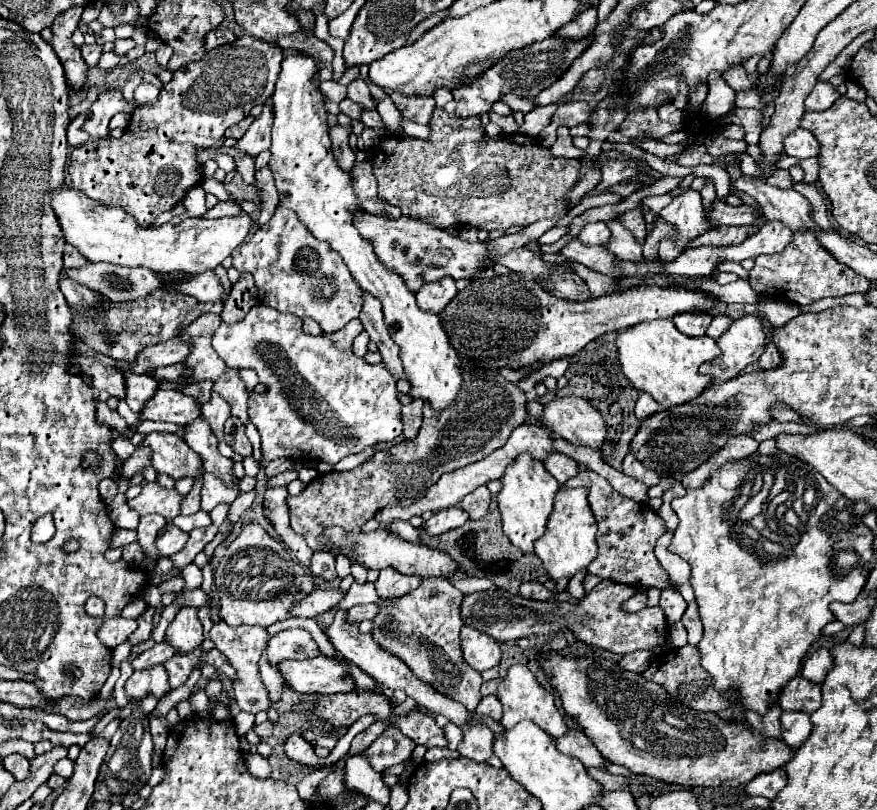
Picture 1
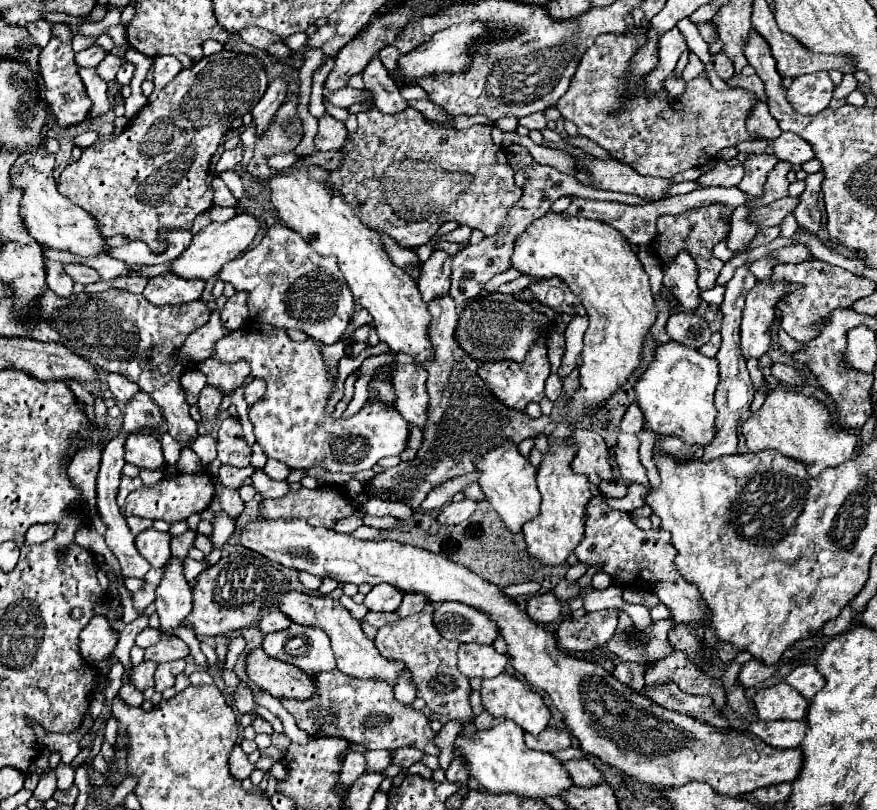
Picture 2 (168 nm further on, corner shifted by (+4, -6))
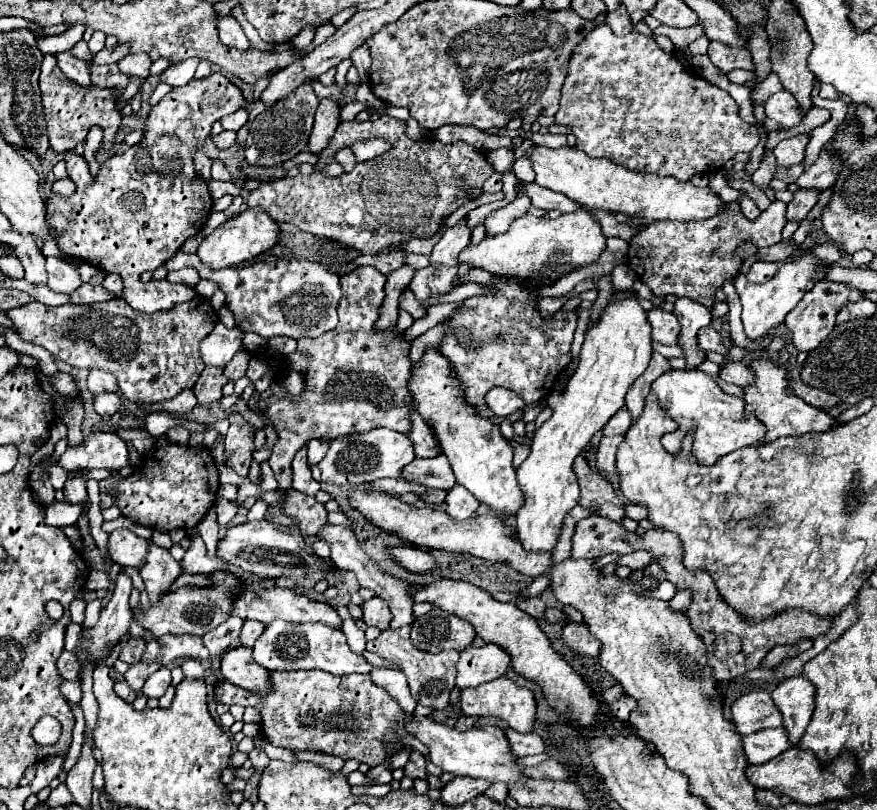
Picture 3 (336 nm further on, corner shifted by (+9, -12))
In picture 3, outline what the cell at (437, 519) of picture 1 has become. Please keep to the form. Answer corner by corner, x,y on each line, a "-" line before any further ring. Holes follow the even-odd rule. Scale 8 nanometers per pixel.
453,486
445,498
445,512
453,518
453,520
467,520
469,516
475,514
475,510
479,508
479,502
469,494
469,490
465,490
463,486

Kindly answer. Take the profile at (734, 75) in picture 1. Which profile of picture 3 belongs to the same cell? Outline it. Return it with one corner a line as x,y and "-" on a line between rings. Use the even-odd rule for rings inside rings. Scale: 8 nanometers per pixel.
711,42
707,56
719,68
721,74
727,74
733,68
755,70
755,66
751,62
751,54
747,48
731,48
731,46
725,46
721,42

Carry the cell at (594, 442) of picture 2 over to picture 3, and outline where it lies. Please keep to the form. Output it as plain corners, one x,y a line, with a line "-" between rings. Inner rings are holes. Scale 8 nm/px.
579,454
579,462
573,464
573,470
575,470
575,474
579,478
579,486
581,486
581,498
579,498
581,506
603,510
607,504
611,504
611,512
603,510
599,514
613,522
619,522
621,518
625,518
625,512
621,512
623,502
619,500
611,482
605,476
597,476
597,472
593,472
589,462
581,454

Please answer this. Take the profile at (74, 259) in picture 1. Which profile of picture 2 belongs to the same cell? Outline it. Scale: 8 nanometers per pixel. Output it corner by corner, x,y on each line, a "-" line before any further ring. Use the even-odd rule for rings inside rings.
64,264
66,268
66,274
74,280
74,282
80,282
80,284
92,284
92,282
100,282
100,274
88,266
82,266
82,264

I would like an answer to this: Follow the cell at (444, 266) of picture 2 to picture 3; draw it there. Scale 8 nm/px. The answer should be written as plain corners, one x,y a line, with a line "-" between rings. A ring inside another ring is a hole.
461,220
459,224
449,228
443,234
443,238
435,244
435,248
429,256
429,262
443,264
443,266
459,266
457,254
461,254
461,250
465,250
465,246
469,244
469,236
471,236
471,230
465,226
465,220

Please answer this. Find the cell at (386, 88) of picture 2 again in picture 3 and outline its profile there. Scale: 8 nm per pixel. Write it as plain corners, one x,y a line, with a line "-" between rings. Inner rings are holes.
363,44
361,48
357,48
351,54
351,60
353,60
353,66
359,70
359,78
367,80
369,78
369,66
371,66
371,56
369,56
367,44

